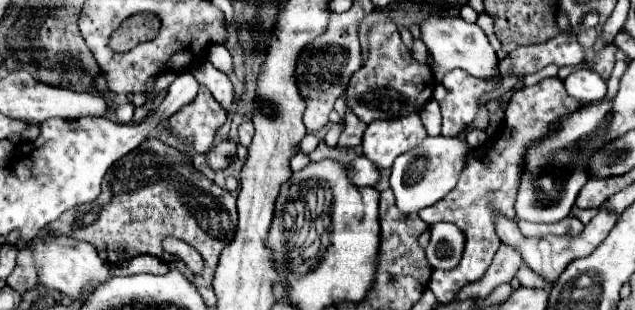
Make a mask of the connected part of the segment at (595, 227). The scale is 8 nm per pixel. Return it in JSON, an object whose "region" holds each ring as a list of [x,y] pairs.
{"region":[[[602,205],[600,213],[584,227],[584,231],[580,235],[574,235],[572,239],[568,239],[568,235],[560,235],[560,237],[548,235],[548,237],[540,237],[540,239],[536,239],[536,237],[534,239],[526,239],[520,233],[520,229],[516,227],[516,223],[508,221],[508,219],[498,219],[496,221],[496,231],[498,231],[498,235],[500,235],[500,239],[502,239],[504,245],[514,247],[522,255],[522,261],[524,261],[526,267],[530,267],[534,273],[538,273],[548,283],[554,283],[560,277],[560,273],[566,269],[566,265],[570,261],[580,259],[580,257],[588,257],[608,237],[608,233],[612,231],[614,225],[616,225],[616,215],[608,213],[606,207]]]}

